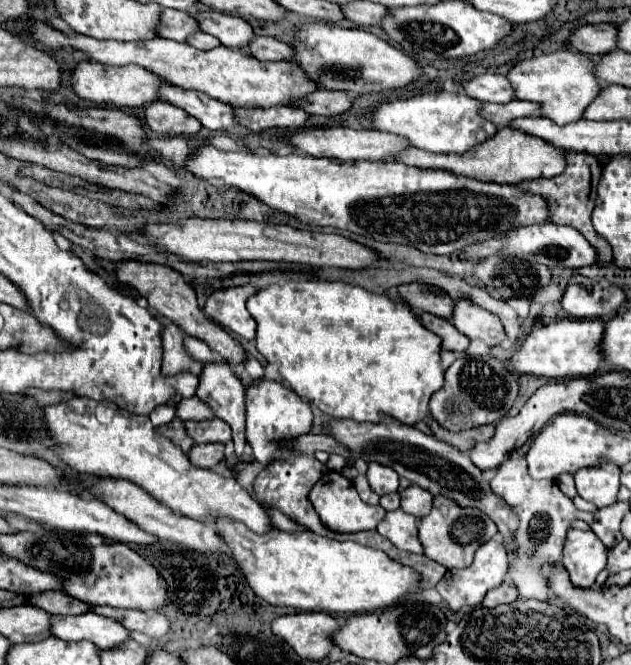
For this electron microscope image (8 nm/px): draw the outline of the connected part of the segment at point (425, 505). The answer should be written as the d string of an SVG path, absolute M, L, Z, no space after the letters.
M411 485L401 491L401 509L405 513L415 515L417 519L425 517L431 511L431 503L433 503L433 495L429 495L419 485Z

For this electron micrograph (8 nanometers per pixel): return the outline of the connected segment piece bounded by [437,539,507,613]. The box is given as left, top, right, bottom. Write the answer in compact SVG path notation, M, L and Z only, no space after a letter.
M491 539L491 541L487 541L485 545L481 545L477 549L475 561L473 561L471 567L447 571L443 575L443 579L437 583L437 591L443 597L443 601L449 605L449 609L455 613L455 611L459 611L463 607L479 605L489 589L495 589L495 587L501 585L505 573L507 573L507 551L497 539Z

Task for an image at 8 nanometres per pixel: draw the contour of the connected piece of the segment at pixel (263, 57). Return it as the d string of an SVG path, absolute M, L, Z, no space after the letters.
M253 37L243 51L259 61L283 61L293 55L293 49L275 37Z

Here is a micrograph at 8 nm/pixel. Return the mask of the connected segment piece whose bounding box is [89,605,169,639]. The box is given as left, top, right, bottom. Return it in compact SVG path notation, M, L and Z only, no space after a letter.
M97 605L91 607L89 611L115 619L129 631L137 631L143 635L149 635L153 639L161 639L169 631L169 621L165 615L157 611L137 611L137 609L117 609L117 607L107 607L107 605Z

